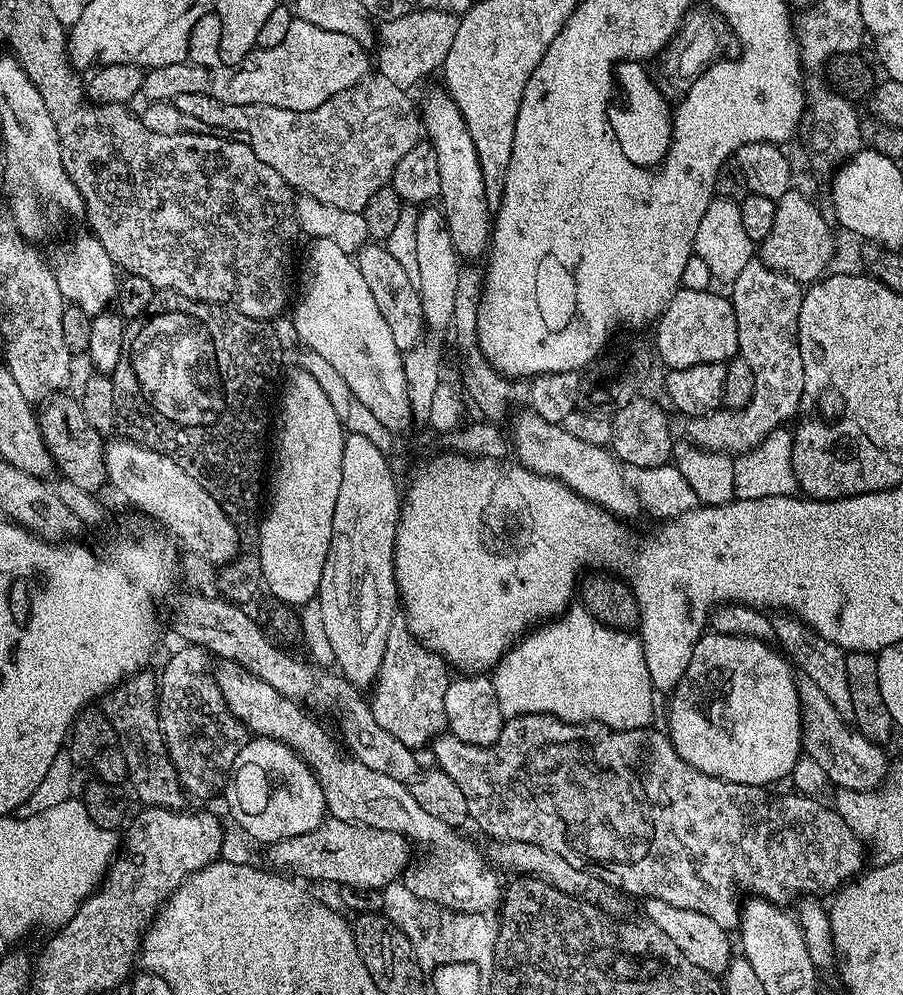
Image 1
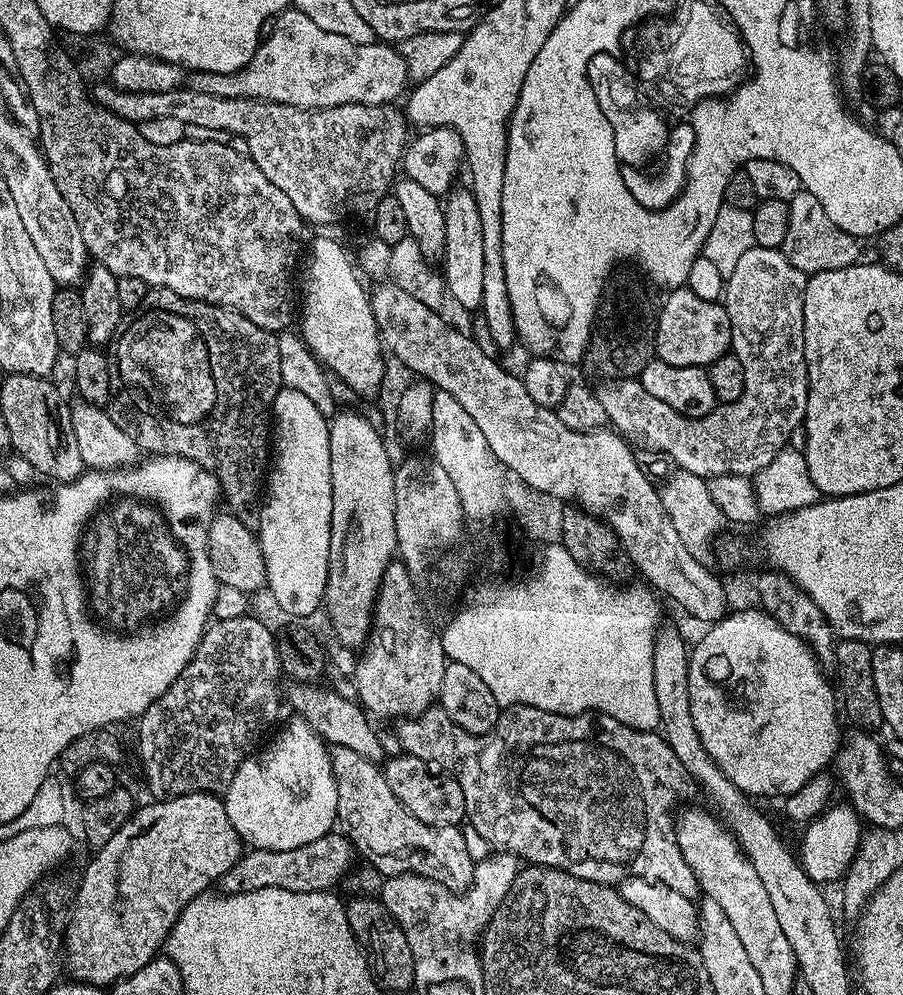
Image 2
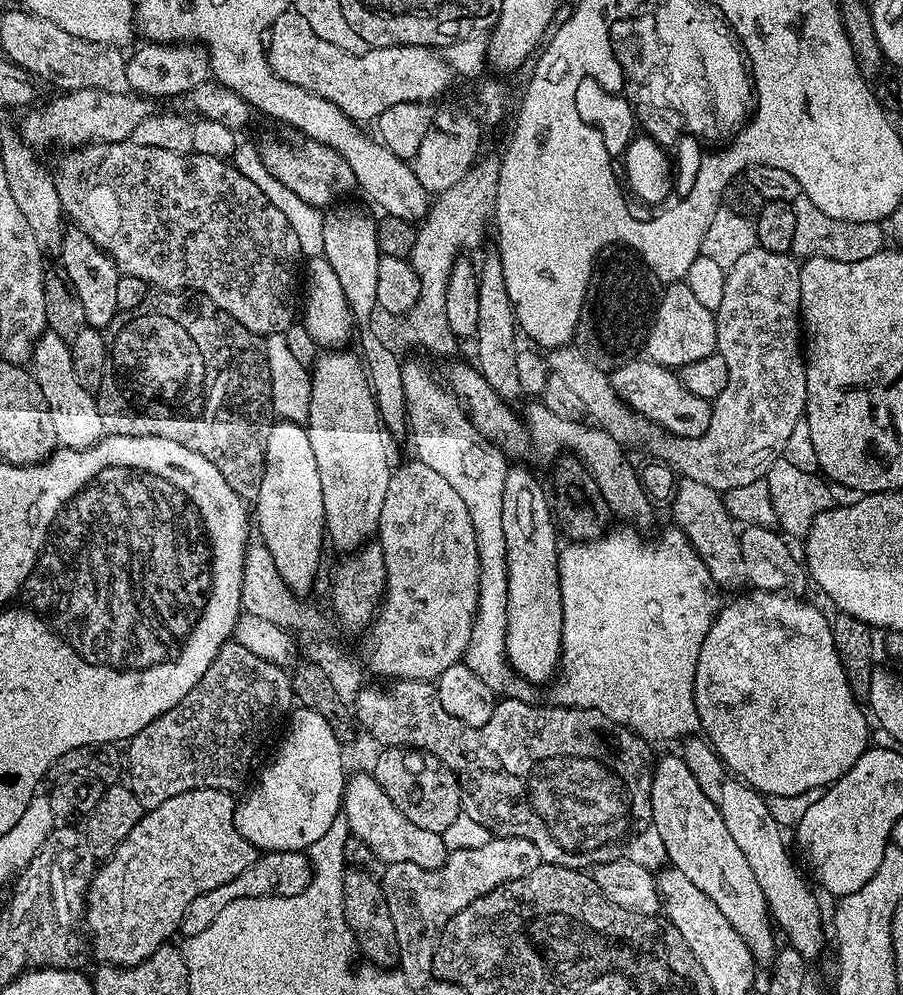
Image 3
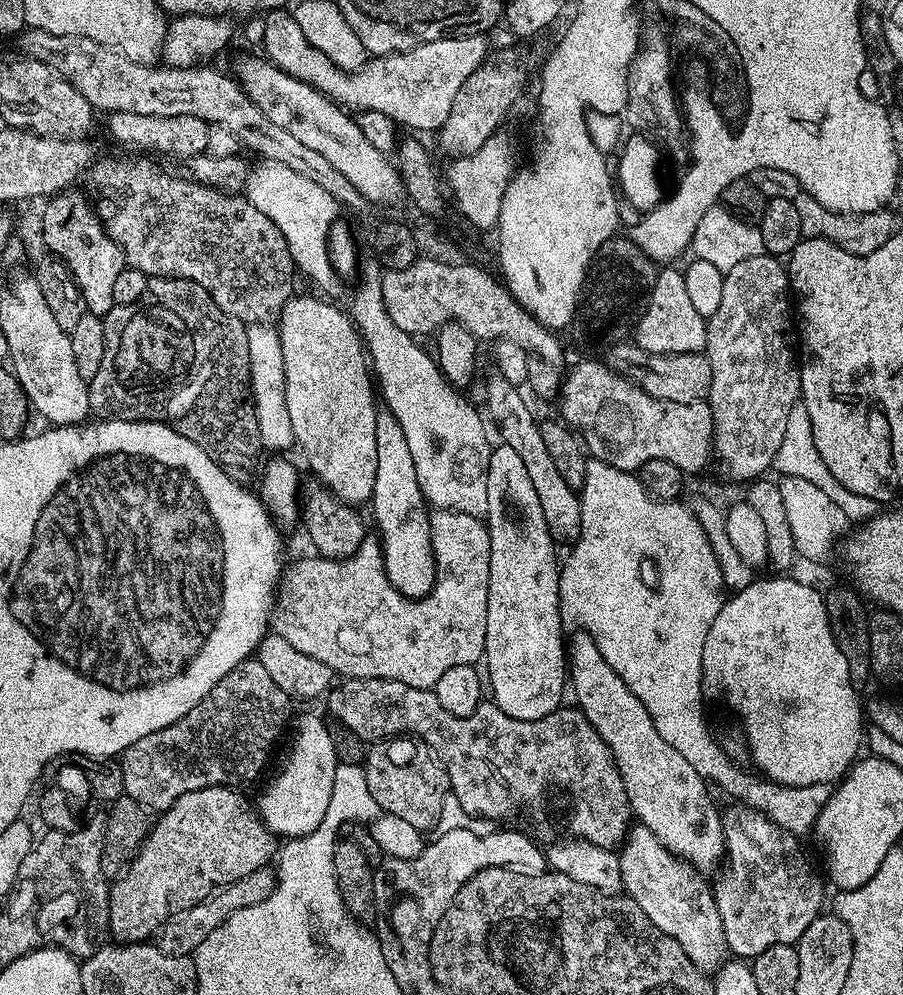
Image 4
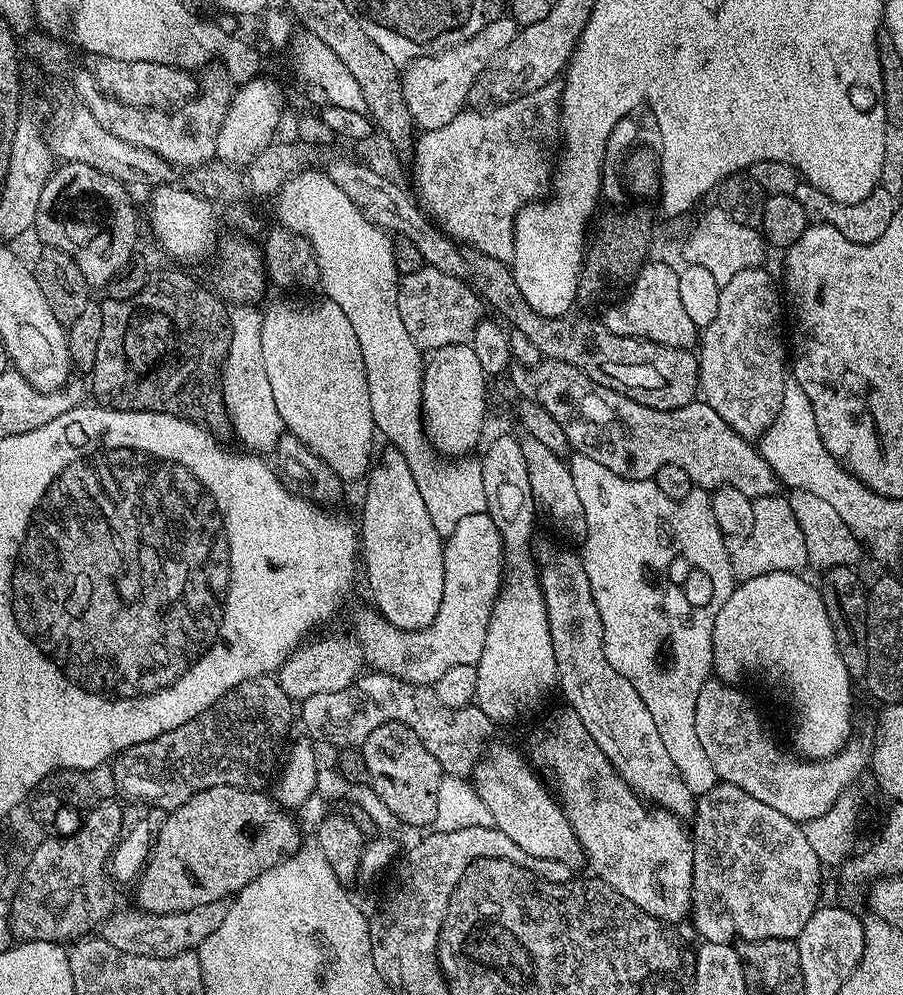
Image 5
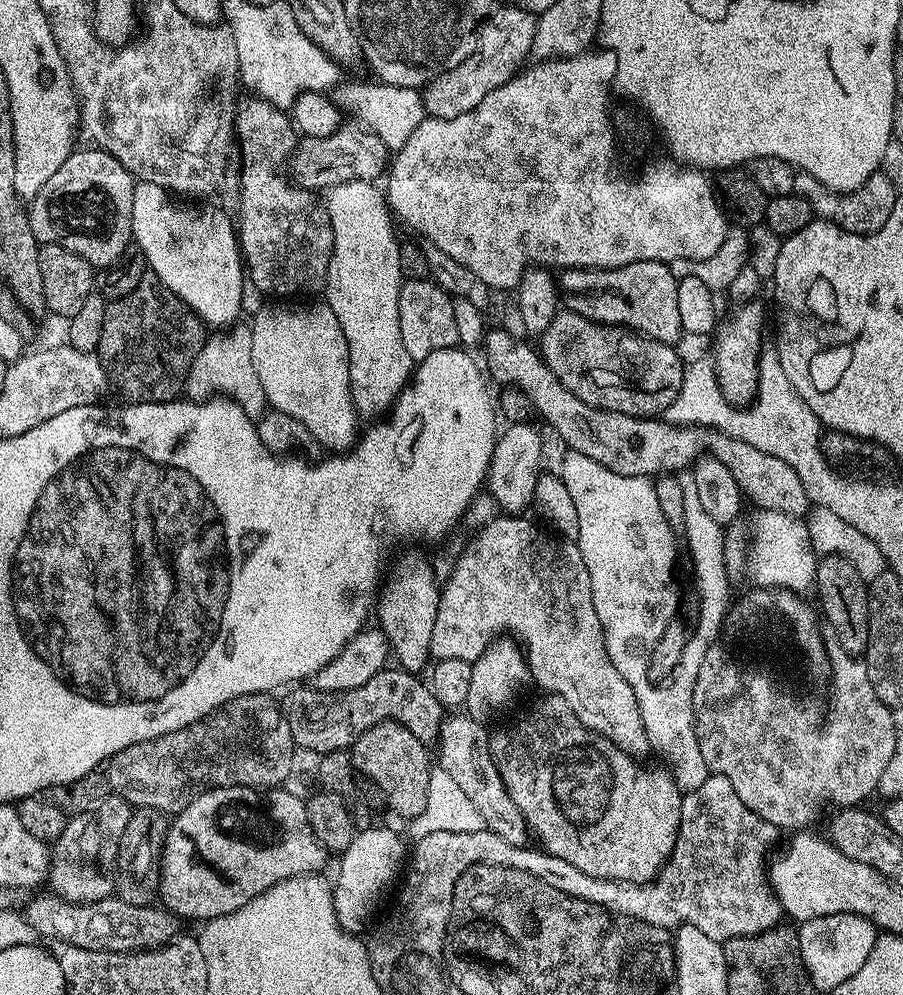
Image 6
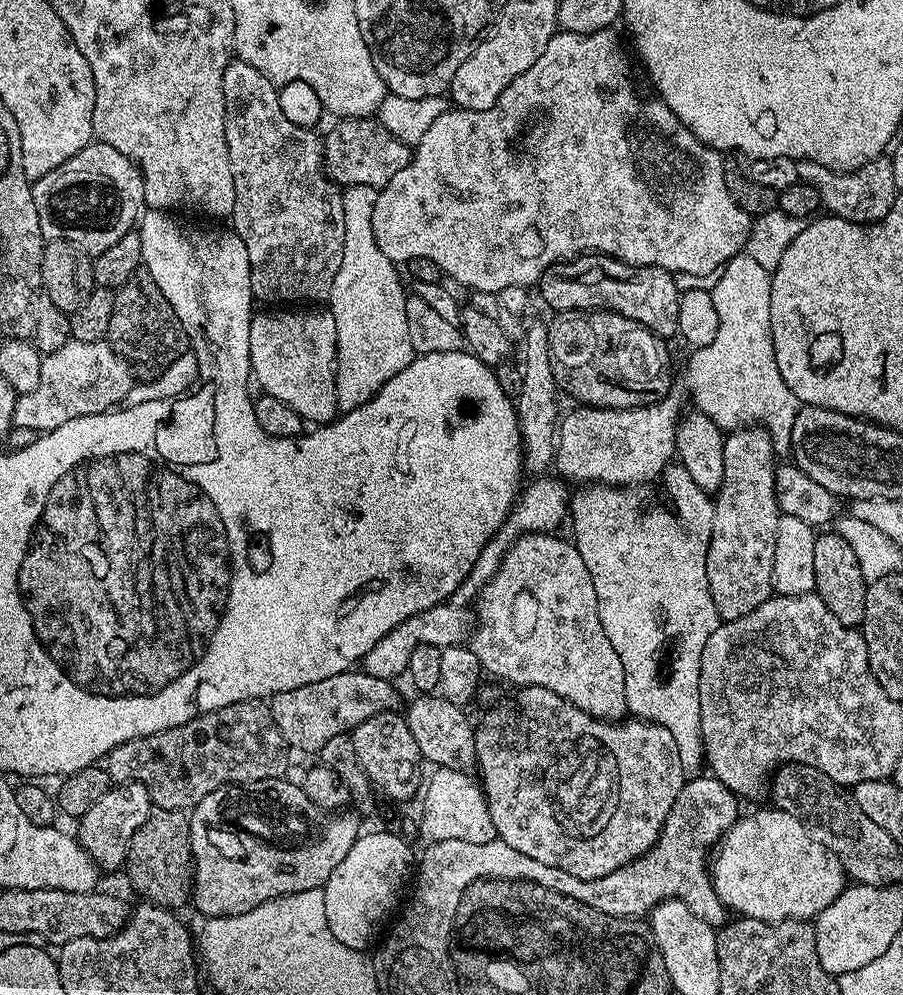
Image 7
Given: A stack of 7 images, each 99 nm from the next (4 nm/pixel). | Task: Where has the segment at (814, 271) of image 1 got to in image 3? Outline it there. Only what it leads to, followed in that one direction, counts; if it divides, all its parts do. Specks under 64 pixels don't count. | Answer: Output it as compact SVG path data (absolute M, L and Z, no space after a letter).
M803 194L797 200L793 200L791 206L794 210L794 242L791 255L801 261L821 256L834 258L834 262L862 262L862 258L874 258L874 254L885 251L886 232L880 224L829 218Z

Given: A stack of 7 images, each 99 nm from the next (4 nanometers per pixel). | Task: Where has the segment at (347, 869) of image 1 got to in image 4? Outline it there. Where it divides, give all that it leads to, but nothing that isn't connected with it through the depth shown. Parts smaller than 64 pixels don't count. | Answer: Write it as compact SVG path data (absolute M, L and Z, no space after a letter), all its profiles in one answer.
M271 867L254 870L254 874L238 878L238 882L230 882L225 888L217 888L215 892L202 898L202 902L194 902L173 911L166 923L160 927L154 943L166 954L192 956L198 950L198 946L202 946L202 942L206 942L206 938L210 938L210 934L214 934L214 930L218 930L222 922L226 922L226 918L230 918L230 914L246 910L246 906L258 906L258 902L270 898L273 887L274 872Z

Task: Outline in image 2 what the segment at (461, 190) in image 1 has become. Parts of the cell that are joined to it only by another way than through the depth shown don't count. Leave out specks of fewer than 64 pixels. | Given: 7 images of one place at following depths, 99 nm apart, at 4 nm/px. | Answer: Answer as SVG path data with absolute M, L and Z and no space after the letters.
M453 190L443 197L446 218L446 246L442 257L442 275L447 295L464 308L479 309L482 302L482 225L478 219L478 202L471 191Z

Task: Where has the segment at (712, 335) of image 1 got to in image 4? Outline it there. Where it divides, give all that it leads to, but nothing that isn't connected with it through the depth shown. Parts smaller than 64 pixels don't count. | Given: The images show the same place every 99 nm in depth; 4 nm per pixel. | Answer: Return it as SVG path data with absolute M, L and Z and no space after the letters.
M664 266L650 284L640 319L634 325L634 343L644 352L654 354L690 354L704 352L710 344L710 333L706 317L698 314L692 301L686 295L683 271L676 266Z

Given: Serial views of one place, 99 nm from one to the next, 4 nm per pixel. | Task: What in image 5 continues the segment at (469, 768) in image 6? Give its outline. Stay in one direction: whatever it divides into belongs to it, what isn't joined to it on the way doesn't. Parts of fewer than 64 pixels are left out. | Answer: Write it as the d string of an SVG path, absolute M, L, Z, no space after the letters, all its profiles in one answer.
M493 743L487 749L483 758L477 760L474 769L475 790L480 795L482 802L486 804L487 809L490 810L490 814L493 815L495 828L502 830L502 834L506 834L506 838L511 838L528 856L542 858L544 861L551 863L553 860L556 864L581 863L582 849L576 841L576 835L572 833L572 824L569 823L568 817L564 815L557 799L553 795L551 797L547 790L540 785L539 778L535 776L537 773L531 767L528 769L524 765L523 758L514 749L507 748L504 744L495 744Z

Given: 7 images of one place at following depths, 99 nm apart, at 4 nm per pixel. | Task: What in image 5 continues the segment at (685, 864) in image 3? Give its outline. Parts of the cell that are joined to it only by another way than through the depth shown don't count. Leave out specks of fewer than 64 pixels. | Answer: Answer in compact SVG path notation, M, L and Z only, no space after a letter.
M544 544L535 553L534 559L538 565L540 589L546 602L546 614L550 622L550 638L554 642L554 658L558 673L559 691L564 691L567 707L573 708L582 718L586 730L590 730L590 738L598 742L602 754L610 758L614 770L636 792L641 800L649 805L664 808L670 814L688 818L695 813L697 797L693 796L690 786L682 778L678 766L670 759L662 737L658 735L658 726L654 726L654 718L650 718L650 710L646 710L646 702L642 702L638 690L630 686L630 682L606 658L604 649L604 631L602 618L598 614L598 606L594 602L594 594L590 590L590 578L584 569L583 559L579 555L571 556L563 547L551 548Z

